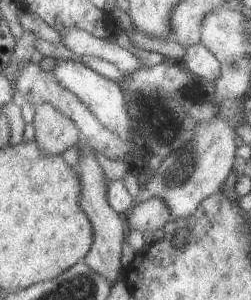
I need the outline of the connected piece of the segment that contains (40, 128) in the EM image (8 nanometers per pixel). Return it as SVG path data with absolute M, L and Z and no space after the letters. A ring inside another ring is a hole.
M51 103L37 105L35 118L32 123L36 131L34 139L46 155L61 154L84 139L79 127L76 127L76 124L70 118L67 118L67 115L64 115Z

